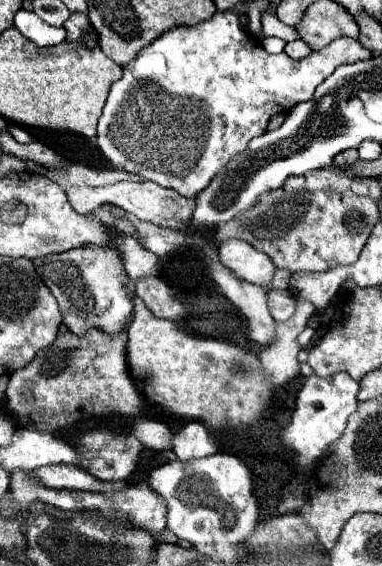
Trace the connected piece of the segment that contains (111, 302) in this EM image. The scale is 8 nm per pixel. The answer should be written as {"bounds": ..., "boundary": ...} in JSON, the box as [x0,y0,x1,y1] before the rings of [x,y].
{"bounds":[33,247,133,335],"boundary":[[[79,247],[57,255],[33,259],[39,277],[51,289],[59,303],[63,325],[83,335],[87,329],[97,327],[105,333],[117,333],[133,315],[133,303],[129,297],[129,277],[123,269],[123,261],[113,247]]]}

